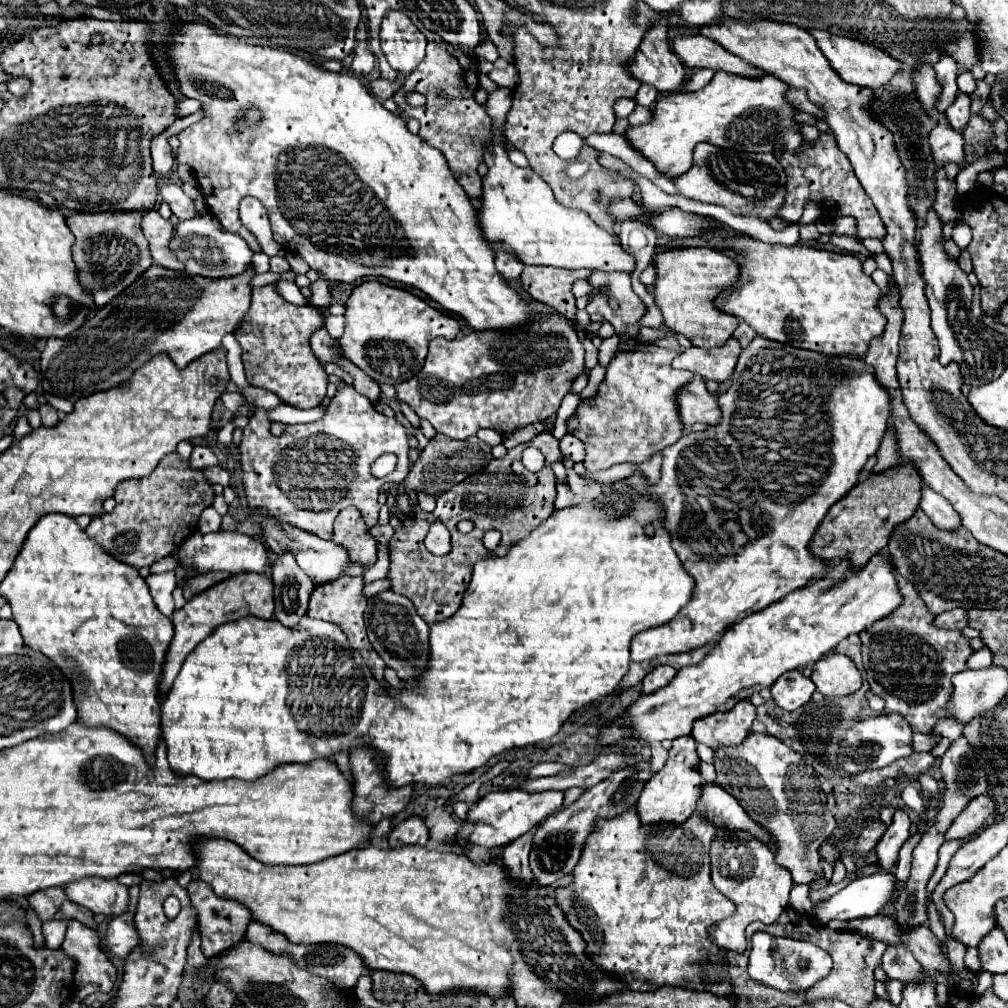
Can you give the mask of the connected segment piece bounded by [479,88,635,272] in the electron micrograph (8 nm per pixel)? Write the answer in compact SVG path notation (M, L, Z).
M499 88L491 92L487 98L489 116L497 120L497 136L485 152L485 164L489 166L487 176L483 178L483 204L479 208L481 230L485 230L485 240L491 244L503 242L507 252L515 252L521 262L525 264L541 264L541 266L555 266L555 268L597 268L597 270L625 270L631 272L635 268L633 256L629 256L619 240L597 228L585 212L569 210L561 206L553 198L553 190L549 184L537 176L531 168L519 168L509 158L499 140L499 130L505 122L505 114L511 104L511 90Z

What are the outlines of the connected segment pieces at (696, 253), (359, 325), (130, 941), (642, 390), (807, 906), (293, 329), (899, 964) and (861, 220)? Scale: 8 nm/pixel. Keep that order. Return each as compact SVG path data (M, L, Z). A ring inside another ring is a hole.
M667 248L655 256L655 306L663 314L663 322L689 338L695 346L715 348L727 342L737 328L739 320L713 306L713 298L721 288L731 286L737 280L737 262L727 254L713 248Z
M377 280L355 286L345 308L345 332L335 342L353 364L379 384L397 386L413 378L423 368L429 340L437 336L451 340L459 334L459 322L453 316L429 306L407 290Z
M113 918L107 924L105 932L105 948L109 954L117 958L125 958L129 950L133 950L139 944L139 936L133 928L133 924L125 922L123 918Z
M661 346L617 352L613 356L599 392L583 400L577 412L567 420L567 430L587 446L587 456L583 460L587 472L607 470L621 462L641 464L683 436L677 396L681 388L693 380L693 372L675 370L671 366L675 356L677 352Z
M797 884L795 888L793 888L793 892L791 892L791 908L793 910L797 910L797 912L801 912L801 914L811 914L813 912L813 904L811 904L811 900L809 900L809 886L801 886L801 884Z
M267 284L261 288L253 288L253 300L251 300L251 312L249 312L249 324L237 332L237 340L243 348L243 366L245 374L251 386L265 388L275 392L283 402L297 406L297 408L315 408L323 398L327 390L327 374L321 366L321 362L315 358L315 354L309 348L309 336L317 330L317 320L306 320L307 315L301 316L301 308L287 302L279 292L277 284Z
M887 946L883 954L883 970L889 978L905 982L905 980L913 980L913 976L921 972L921 964L917 964L917 960L913 960L913 956L905 952L905 948Z
M831 132L821 134L813 146L805 142L797 154L793 154L793 152L781 154L779 162L787 174L787 196L785 196L787 200L779 212L779 216L783 220L797 222L801 218L805 202L813 200L827 210L827 216L837 214L837 212L853 216L857 220L861 240L865 240L865 238L879 238L881 240L885 236L885 226L879 218L877 208L873 206L873 202L869 200L865 190L861 188L857 176L853 174L853 168L851 168L847 156L837 148Z

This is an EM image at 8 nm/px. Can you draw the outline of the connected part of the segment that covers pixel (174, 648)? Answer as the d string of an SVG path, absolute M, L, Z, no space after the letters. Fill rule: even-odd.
M241 572L237 576L229 576L227 580L207 588L205 592L193 596L181 610L177 610L173 614L173 624L175 624L175 638L169 646L169 652L167 652L167 662L165 662L165 668L163 668L163 676L161 676L161 682L159 682L159 688L161 692L165 694L183 660L189 656L189 652L203 640L207 638L219 624L223 622L231 622L231 620L239 620L243 616L261 616L261 618L271 618L273 616L273 582L265 576L265 574L255 574L255 572Z

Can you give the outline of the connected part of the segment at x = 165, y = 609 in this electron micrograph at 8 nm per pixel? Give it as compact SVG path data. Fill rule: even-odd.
M163 572L163 574L149 574L147 578L147 584L149 584L149 590L151 590L151 596L157 604L157 608L165 614L165 616L171 616L175 606L173 606L173 588L177 584L175 580L175 574L173 572Z

